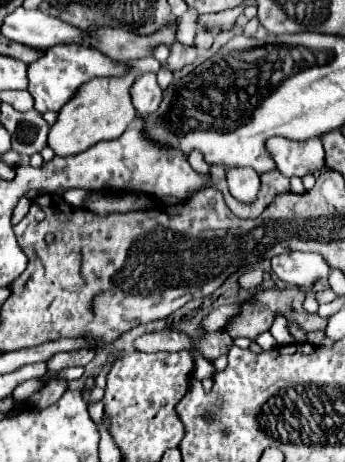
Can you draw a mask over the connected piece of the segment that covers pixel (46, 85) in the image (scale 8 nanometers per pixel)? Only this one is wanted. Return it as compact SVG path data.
M54 45L46 51L44 57L28 65L28 93L34 97L34 109L40 113L46 111L60 111L64 103L68 103L80 85L94 77L110 77L110 75L122 75L128 67L122 63L110 61L106 55L102 55L96 49L88 49L82 45Z

